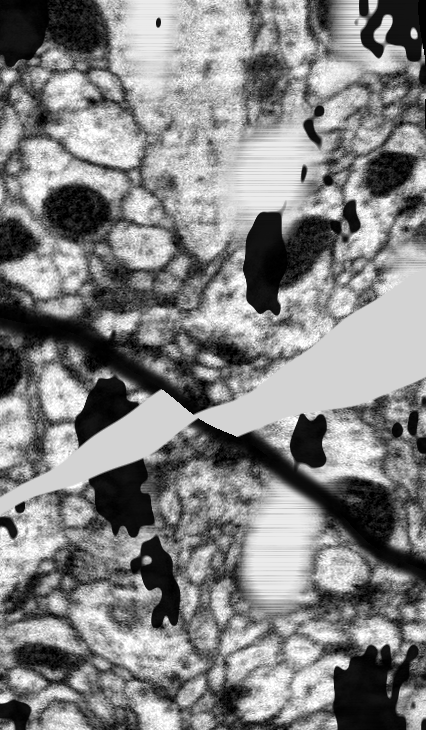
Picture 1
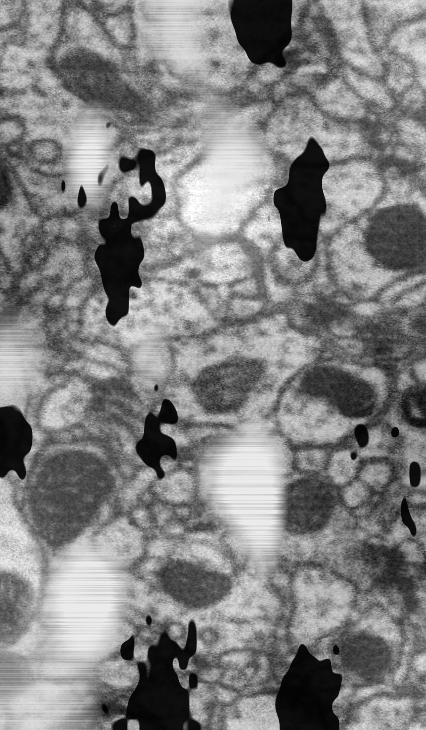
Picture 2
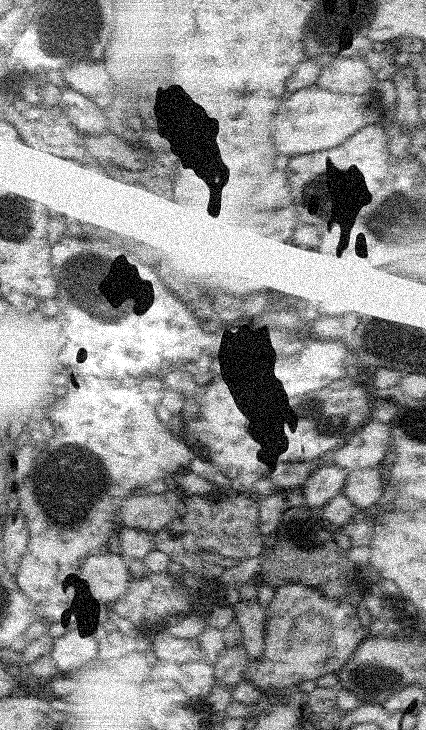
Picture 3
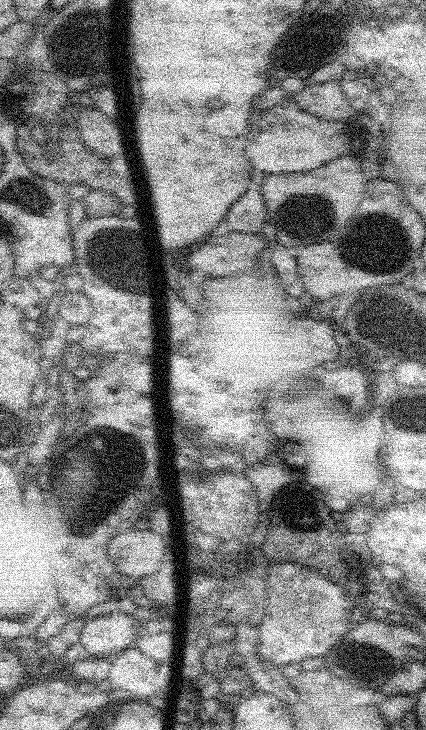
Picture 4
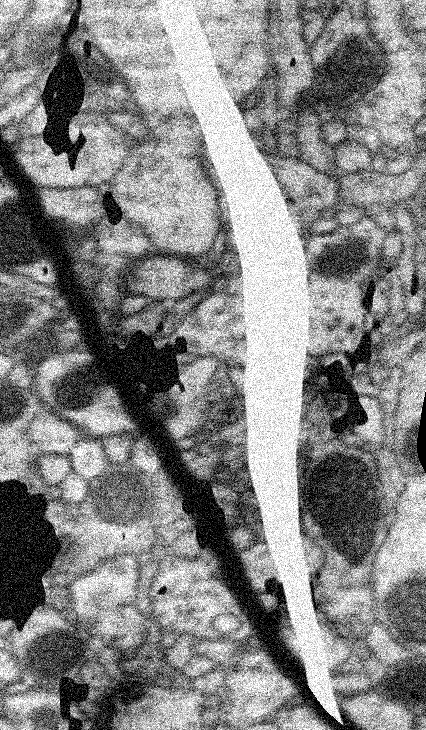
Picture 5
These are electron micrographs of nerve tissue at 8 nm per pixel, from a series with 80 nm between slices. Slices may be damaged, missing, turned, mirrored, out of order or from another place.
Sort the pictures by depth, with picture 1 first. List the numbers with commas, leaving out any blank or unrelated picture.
1, 3, 4, 5, 2

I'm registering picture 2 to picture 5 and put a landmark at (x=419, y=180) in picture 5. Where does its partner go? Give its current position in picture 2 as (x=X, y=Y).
(x=21, y=180)

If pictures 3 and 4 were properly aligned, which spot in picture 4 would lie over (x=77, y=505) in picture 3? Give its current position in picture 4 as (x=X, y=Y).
(x=106, y=489)

